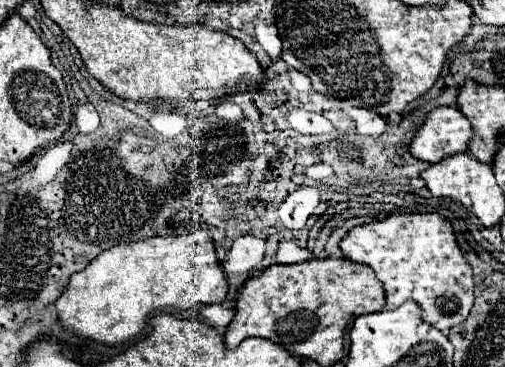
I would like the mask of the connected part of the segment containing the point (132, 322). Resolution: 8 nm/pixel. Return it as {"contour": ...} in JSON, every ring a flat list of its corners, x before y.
{"contour":[[195,228,183,236,155,236,155,238,137,240,131,244,119,244,109,250,103,250,95,260,87,264,85,270,71,274,69,286,55,302,55,306,61,324,65,328,75,330,85,338,115,346,137,336,143,330,145,320,151,312,159,312,167,306,189,310,193,306,217,304,225,300,227,290,229,290,229,280,221,270,221,262,217,260,211,236,205,230]]}

